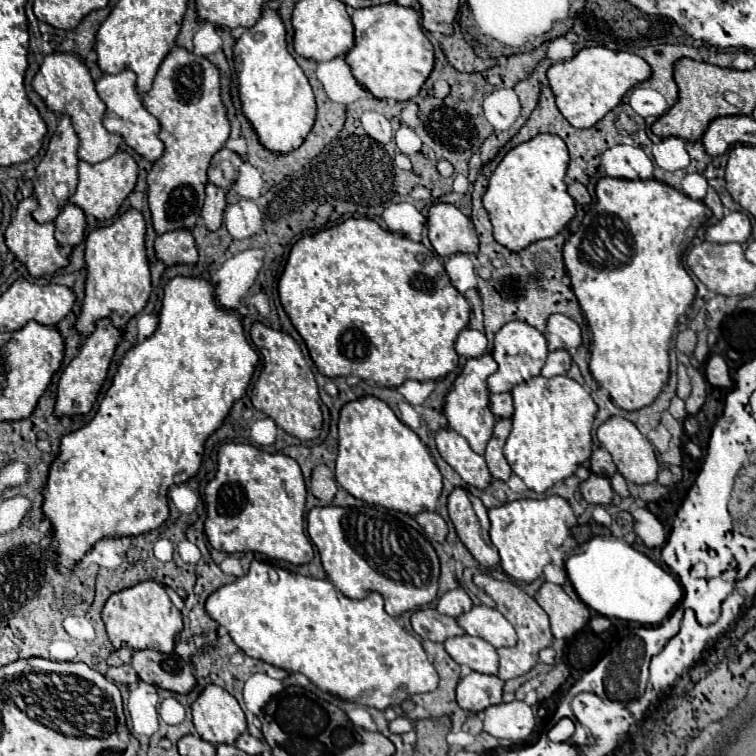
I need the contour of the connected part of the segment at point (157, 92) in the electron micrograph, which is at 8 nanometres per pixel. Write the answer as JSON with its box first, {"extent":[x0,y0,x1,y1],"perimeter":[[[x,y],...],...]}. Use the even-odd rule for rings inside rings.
{"extent":[142,48,230,234],"perimeter":[[[172,48],[158,68],[150,92],[142,96],[146,110],[158,118],[158,138],[164,142],[164,154],[152,164],[146,176],[148,204],[156,234],[170,230],[192,230],[200,218],[204,202],[206,170],[212,156],[224,146],[230,136],[230,122],[220,100],[218,68],[194,52]]]}

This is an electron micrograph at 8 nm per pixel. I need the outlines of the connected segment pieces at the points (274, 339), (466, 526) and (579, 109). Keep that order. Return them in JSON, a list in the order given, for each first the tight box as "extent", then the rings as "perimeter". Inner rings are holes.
[{"extent":[250,322,322,440],"perimeter":[[[254,322],[250,328],[250,338],[262,356],[262,372],[252,388],[250,400],[252,406],[266,416],[270,416],[284,432],[300,438],[314,440],[322,428],[322,412],[320,412],[320,396],[312,370],[308,368],[300,346],[296,340],[280,330],[272,330],[262,322]]]},{"extent":[448,488,500,568],"perimeter":[[[454,488],[448,496],[448,514],[458,538],[480,562],[480,566],[496,568],[500,564],[500,558],[496,546],[488,538],[490,520],[484,504],[464,488]]]},{"extent":[546,46,650,128],"perimeter":[[[592,46],[592,48],[582,48],[570,60],[550,66],[546,76],[562,116],[574,128],[590,128],[602,116],[606,116],[606,112],[618,106],[624,94],[632,86],[650,78],[650,66],[646,64],[644,58],[636,54],[622,52],[622,50],[608,50],[606,46]]]}]

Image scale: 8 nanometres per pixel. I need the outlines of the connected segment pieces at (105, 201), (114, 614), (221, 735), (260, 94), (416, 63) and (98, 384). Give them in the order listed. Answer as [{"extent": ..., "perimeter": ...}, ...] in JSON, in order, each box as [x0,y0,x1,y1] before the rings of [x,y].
[{"extent":[70,152,138,220],"perimeter":[[[116,152],[104,162],[98,164],[88,164],[88,162],[78,162],[78,188],[76,194],[70,196],[70,204],[82,208],[84,214],[94,216],[96,220],[110,220],[112,216],[118,214],[122,202],[134,192],[138,178],[138,166],[134,158],[126,152]]]},{"extent":[102,580,182,654],"perimeter":[[[144,580],[130,588],[114,592],[102,608],[102,620],[108,632],[108,640],[114,648],[120,648],[120,644],[124,642],[132,650],[152,648],[170,654],[174,650],[176,634],[182,630],[180,610],[170,602],[166,588],[154,580]]]},{"extent":[192,684,246,744],"perimeter":[[[208,684],[192,702],[196,732],[210,744],[234,744],[246,730],[246,716],[232,694]]]},{"extent":[233,4,316,156],"perimeter":[[[266,4],[262,18],[236,40],[233,62],[238,65],[238,96],[242,112],[260,144],[276,156],[296,150],[316,120],[316,102],[308,78],[286,48],[286,30],[278,12]]]},{"extent":[346,2,434,100],"perimeter":[[[394,2],[360,8],[352,14],[354,46],[346,52],[346,64],[352,76],[378,100],[412,100],[434,66],[434,48],[422,32],[416,10]]]},{"extent":[54,320,122,418],"perimeter":[[[100,320],[96,322],[96,328],[94,332],[86,338],[84,346],[80,348],[78,356],[64,368],[62,376],[60,376],[60,382],[58,382],[58,396],[56,396],[56,406],[54,406],[54,416],[58,418],[74,418],[74,416],[82,416],[82,414],[88,414],[100,388],[102,388],[102,382],[106,378],[106,372],[108,372],[108,366],[110,366],[110,360],[114,356],[114,350],[118,346],[122,338],[122,332],[116,330],[110,320]]]}]

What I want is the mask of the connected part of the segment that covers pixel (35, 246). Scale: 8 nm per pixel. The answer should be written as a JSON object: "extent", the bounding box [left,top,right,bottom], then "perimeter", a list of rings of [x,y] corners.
{"extent":[4,196,68,278],"perimeter":[[[34,196],[24,198],[16,210],[16,214],[12,216],[12,222],[8,224],[4,238],[6,238],[6,246],[10,248],[10,252],[16,256],[16,260],[20,260],[28,274],[34,278],[46,276],[46,274],[54,274],[58,268],[64,268],[68,264],[68,258],[64,252],[60,252],[58,242],[54,240],[54,222],[48,224],[38,224],[32,218],[32,212],[38,208],[38,202]]]}

